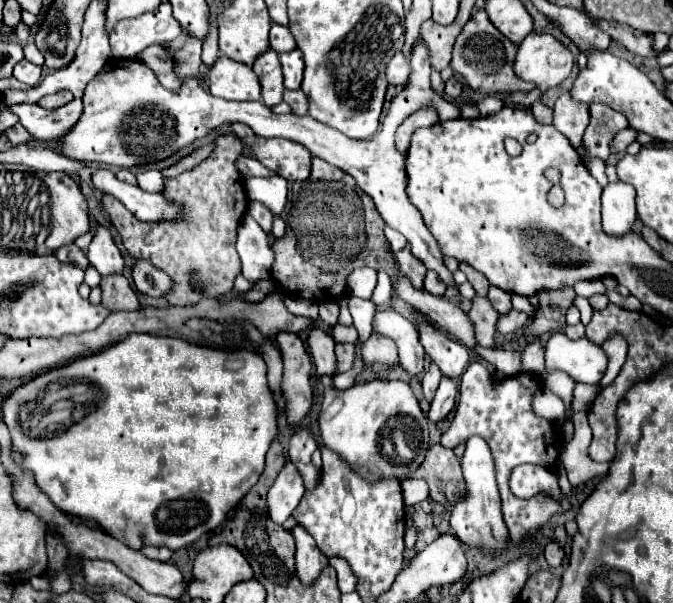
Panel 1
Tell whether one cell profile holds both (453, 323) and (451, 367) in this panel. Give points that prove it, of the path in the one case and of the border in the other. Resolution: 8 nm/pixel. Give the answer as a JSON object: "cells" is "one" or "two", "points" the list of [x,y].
{"cells":"two","points":[[426,320],[437,325],[443,332],[462,342],[472,351]]}

